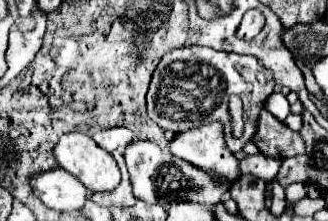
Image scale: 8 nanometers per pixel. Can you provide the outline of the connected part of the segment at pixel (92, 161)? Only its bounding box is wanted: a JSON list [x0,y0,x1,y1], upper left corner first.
[53,134,121,192]

